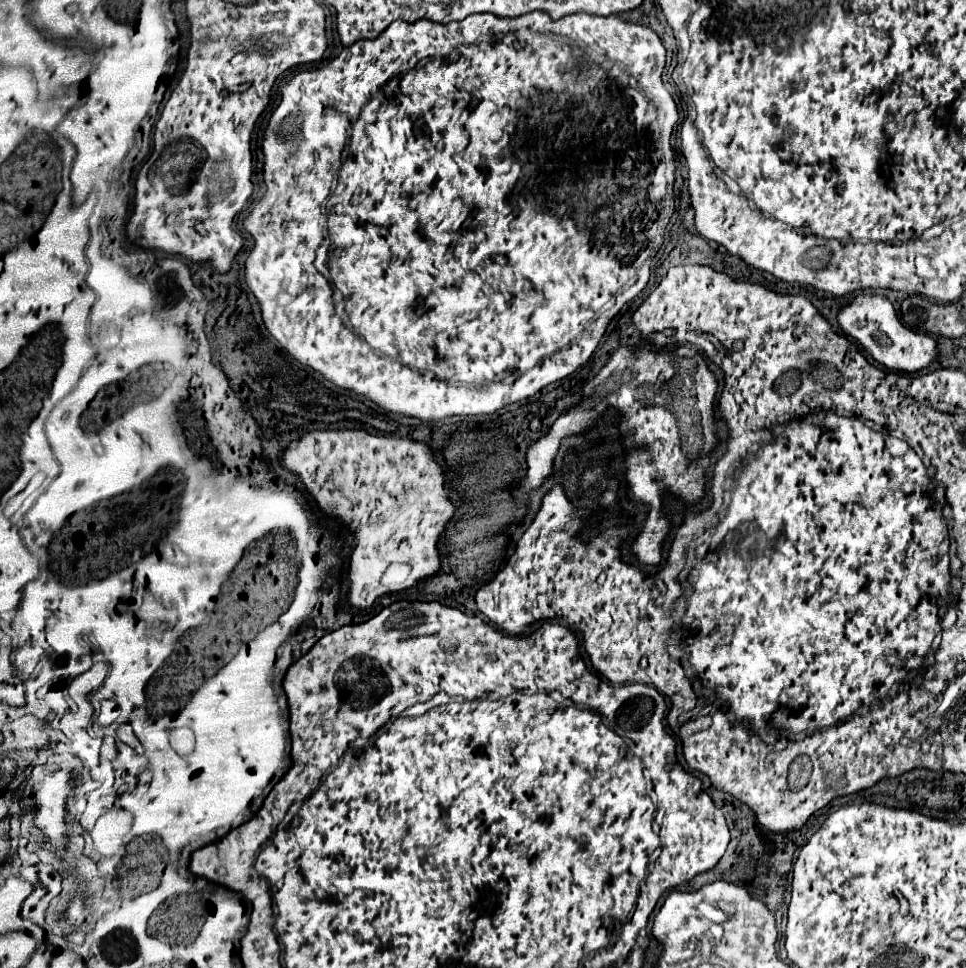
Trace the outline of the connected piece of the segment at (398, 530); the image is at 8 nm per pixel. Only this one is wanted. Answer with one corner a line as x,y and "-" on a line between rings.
316,430
304,434
300,442
292,442
282,452
280,464
296,472
318,506
328,516
338,516
354,534
356,546
348,568
352,606
368,608
378,596
406,590
438,572
440,556
436,544
444,524
454,516
456,506
446,496
446,478
426,444
410,438
372,436
364,430

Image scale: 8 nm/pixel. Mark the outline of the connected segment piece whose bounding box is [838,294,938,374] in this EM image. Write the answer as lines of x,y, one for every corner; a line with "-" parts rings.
876,294
856,296
852,304
840,310
838,322
848,336
856,338
864,346
864,350
868,350
872,358
880,362
882,366
886,366
888,370
912,374
912,372
920,372
928,368
938,358
936,340
928,334
916,332
904,326
896,316
894,306
882,296
876,296

